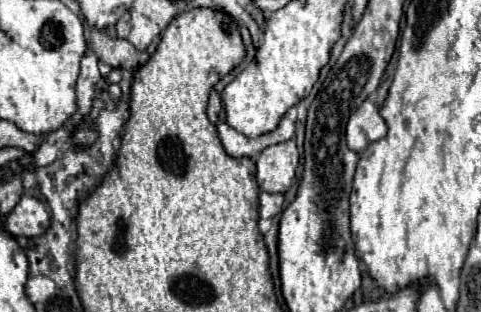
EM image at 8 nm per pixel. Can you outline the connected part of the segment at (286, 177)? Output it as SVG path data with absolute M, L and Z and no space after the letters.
M296 141L269 146L257 158L257 184L263 192L285 194L297 176L299 152Z

